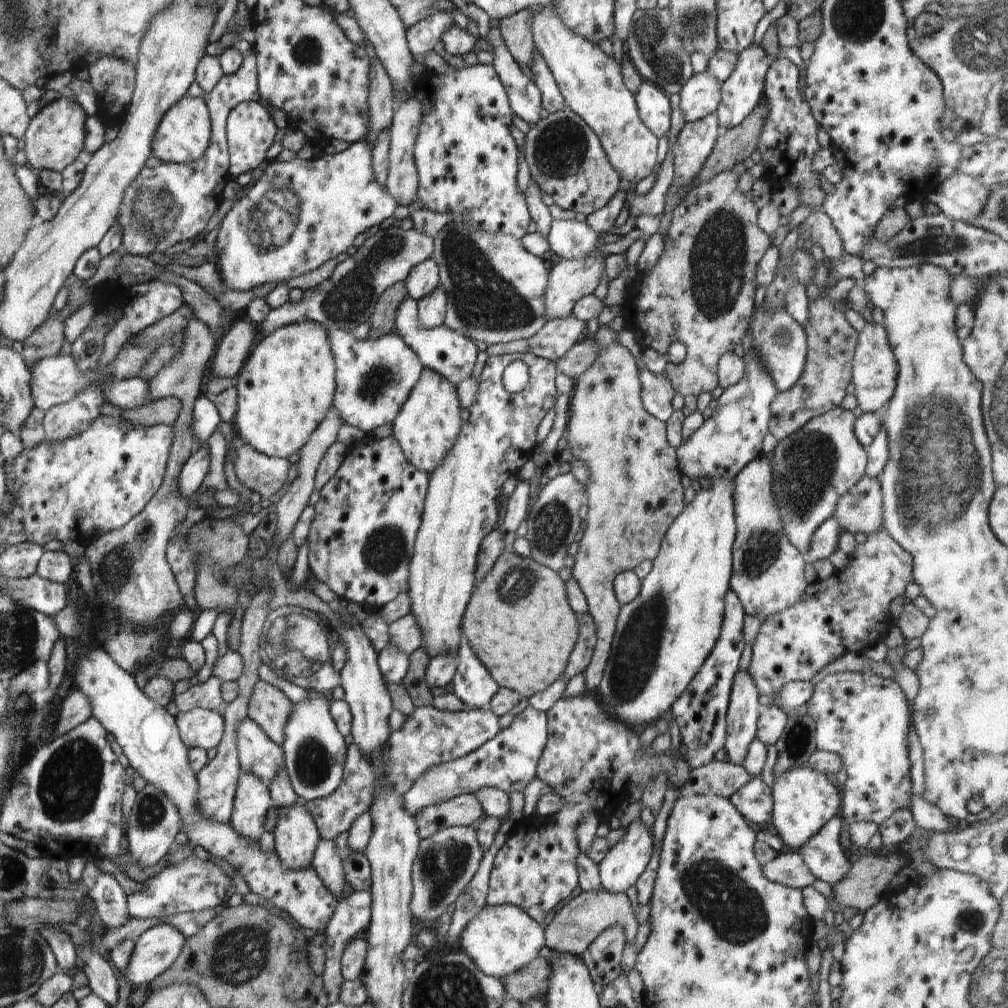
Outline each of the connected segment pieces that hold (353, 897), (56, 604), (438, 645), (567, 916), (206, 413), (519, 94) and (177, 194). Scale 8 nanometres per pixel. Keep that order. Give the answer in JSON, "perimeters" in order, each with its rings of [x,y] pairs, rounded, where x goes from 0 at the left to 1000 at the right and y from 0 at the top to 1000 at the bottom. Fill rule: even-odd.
{"perimeters":[[[[351,884],[348,888],[341,891],[340,895],[335,895],[331,907],[327,910],[325,917],[320,923],[322,929],[321,936],[318,938],[321,940],[323,948],[321,964],[319,969],[320,979],[325,987],[326,996],[331,996],[336,992],[337,977],[340,975],[338,965],[338,948],[340,940],[359,923],[363,922],[368,914],[368,886],[365,884]]],[[[36,568],[19,574],[7,575],[7,587],[12,595],[22,596],[35,606],[45,607],[46,611],[58,609],[65,599],[66,584],[63,579],[49,576]]],[[[504,350],[485,354],[472,376],[475,384],[472,397],[465,405],[464,417],[457,421],[457,428],[438,460],[426,471],[426,483],[418,512],[419,520],[411,537],[403,587],[408,597],[406,609],[414,615],[418,627],[417,642],[427,653],[437,650],[453,651],[457,641],[457,615],[472,580],[470,566],[476,539],[482,530],[494,524],[494,492],[498,480],[517,464],[518,455],[515,452],[518,452],[519,443],[532,440],[534,422],[546,405],[551,403],[555,393],[551,382],[553,368],[550,359],[526,350]],[[511,357],[517,357],[525,365],[525,378],[520,387],[506,391],[500,387],[498,372],[502,363]]],[[[599,881],[592,884],[576,884],[557,901],[541,921],[541,938],[552,945],[563,945],[575,949],[587,934],[602,921],[617,920],[622,934],[629,934],[633,916],[621,886],[608,886]]],[[[196,393],[191,401],[190,427],[194,440],[204,440],[209,431],[217,425],[219,415],[208,394]]],[[[494,27],[485,30],[482,40],[490,48],[487,64],[495,75],[496,83],[501,87],[509,113],[516,115],[522,123],[531,124],[537,118],[538,108],[537,91],[533,83],[518,72],[503,49]]],[[[250,50],[232,73],[220,74],[214,85],[202,92],[200,97],[209,121],[209,138],[202,153],[191,162],[159,162],[152,167],[145,166],[125,188],[117,222],[121,230],[121,246],[128,253],[147,255],[149,250],[155,249],[161,255],[173,242],[178,240],[183,244],[192,240],[192,236],[202,230],[208,214],[221,198],[221,187],[228,179],[224,133],[227,111],[239,101],[257,100],[259,97],[253,56]]]]}

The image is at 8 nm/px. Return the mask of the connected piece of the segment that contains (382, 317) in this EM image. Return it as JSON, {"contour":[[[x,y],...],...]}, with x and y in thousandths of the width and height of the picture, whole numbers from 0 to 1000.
{"contour":[[[395,279],[386,284],[375,296],[371,311],[366,315],[367,328],[365,335],[376,336],[392,327],[392,315],[395,303],[406,292],[402,279]]]}

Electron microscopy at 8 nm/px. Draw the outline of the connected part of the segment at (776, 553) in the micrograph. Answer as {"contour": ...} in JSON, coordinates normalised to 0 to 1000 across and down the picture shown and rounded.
{"contour":[[[760,451],[747,454],[727,476],[730,532],[726,545],[727,564],[723,580],[734,594],[740,610],[756,610],[757,613],[786,602],[802,581],[798,572],[800,552],[782,536],[777,527],[777,518],[766,488],[766,477],[766,463]]]}

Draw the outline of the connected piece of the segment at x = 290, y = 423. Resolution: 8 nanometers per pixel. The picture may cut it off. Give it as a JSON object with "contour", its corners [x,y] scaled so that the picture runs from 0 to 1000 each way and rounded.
{"contour":[[[300,317],[265,331],[251,344],[233,375],[232,383],[235,385],[232,425],[237,435],[267,453],[285,455],[292,448],[297,448],[330,403],[332,357],[324,327],[314,319]]]}

